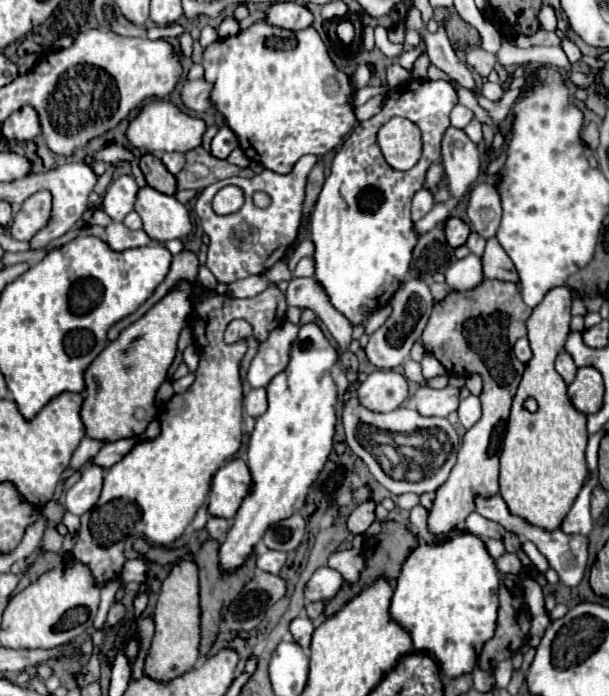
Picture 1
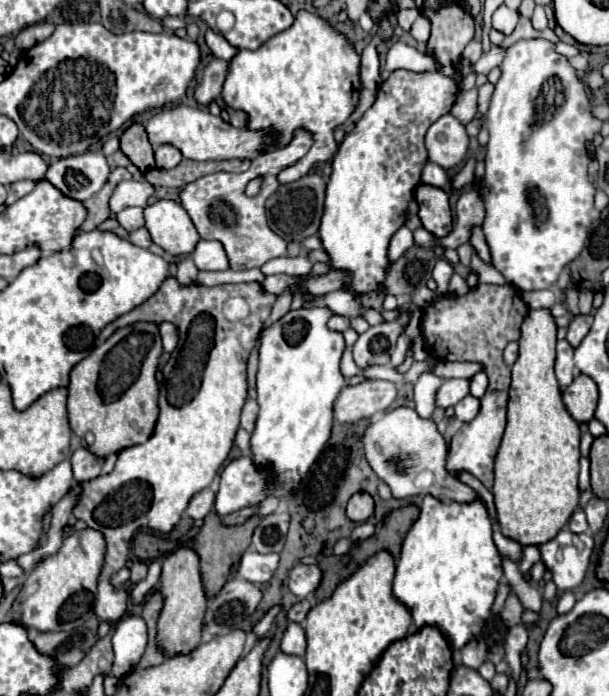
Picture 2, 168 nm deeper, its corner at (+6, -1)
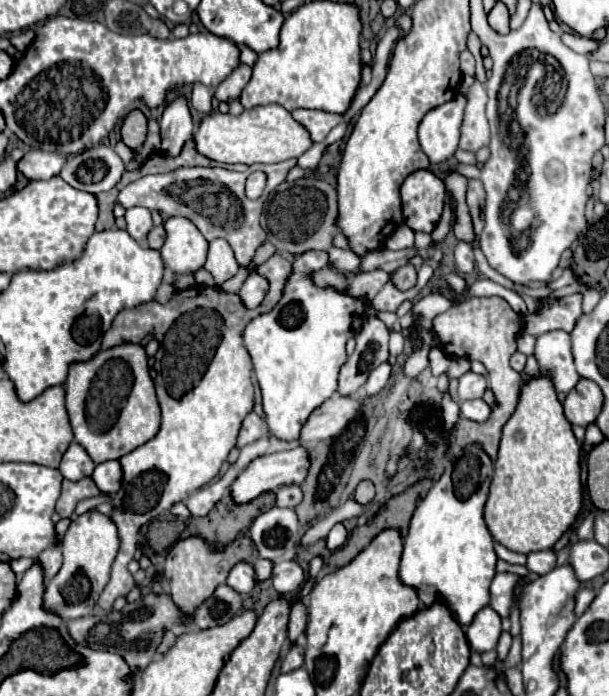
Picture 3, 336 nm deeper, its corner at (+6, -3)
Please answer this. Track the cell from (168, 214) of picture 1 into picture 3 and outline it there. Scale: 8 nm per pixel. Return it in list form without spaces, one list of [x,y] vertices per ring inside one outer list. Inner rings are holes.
[[[170,217],[164,221],[166,227],[166,243],[160,249],[162,261],[176,273],[176,275],[184,275],[184,273],[196,273],[208,255],[208,241],[202,237],[202,233],[198,233],[198,227],[192,221],[186,221],[186,217]]]

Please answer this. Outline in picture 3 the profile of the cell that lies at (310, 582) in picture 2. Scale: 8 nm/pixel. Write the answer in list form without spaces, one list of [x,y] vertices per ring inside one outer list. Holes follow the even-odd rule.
[[[274,561],[272,567],[272,583],[274,589],[282,595],[298,591],[306,581],[302,567],[296,561]]]

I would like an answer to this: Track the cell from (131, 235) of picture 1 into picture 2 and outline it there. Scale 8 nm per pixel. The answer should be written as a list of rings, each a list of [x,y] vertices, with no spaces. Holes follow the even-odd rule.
[[[142,227],[142,229],[136,229],[136,231],[130,231],[128,233],[128,237],[126,237],[130,243],[134,243],[134,245],[138,245],[138,247],[144,247],[144,249],[148,249],[150,245],[152,245],[152,239],[150,239],[150,233]]]

